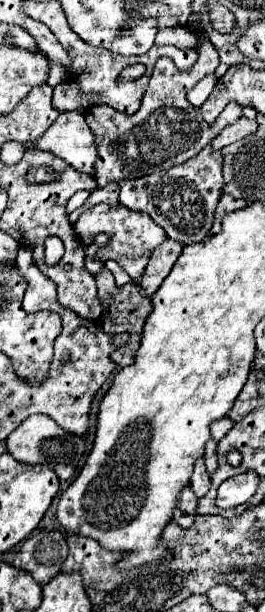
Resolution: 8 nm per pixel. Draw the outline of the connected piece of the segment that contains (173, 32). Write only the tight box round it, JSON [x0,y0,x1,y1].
[156,26,200,48]

